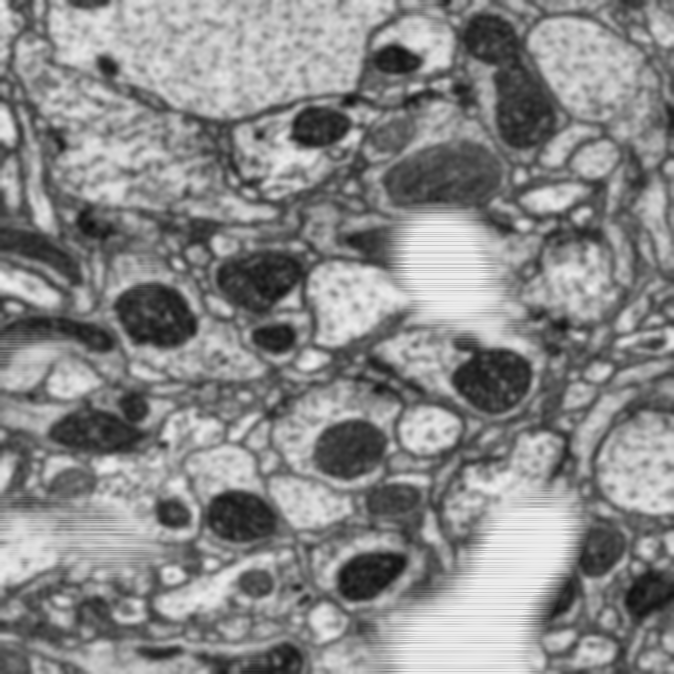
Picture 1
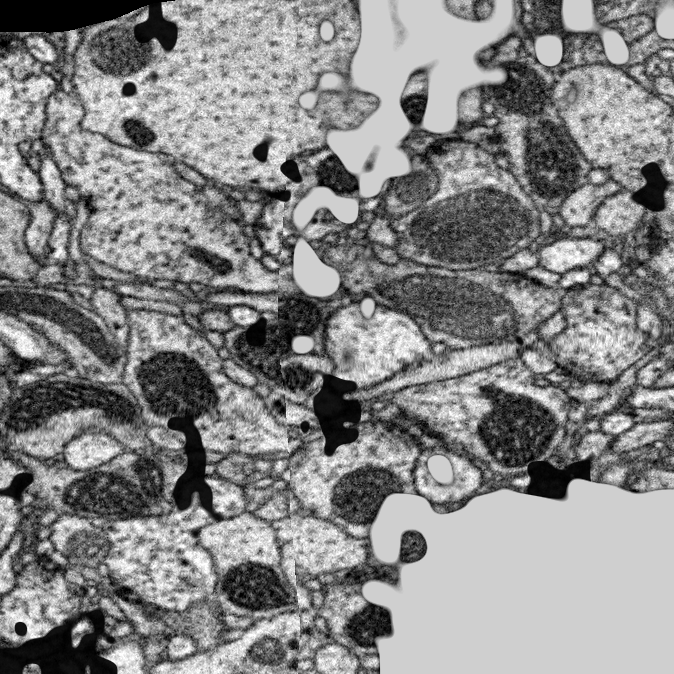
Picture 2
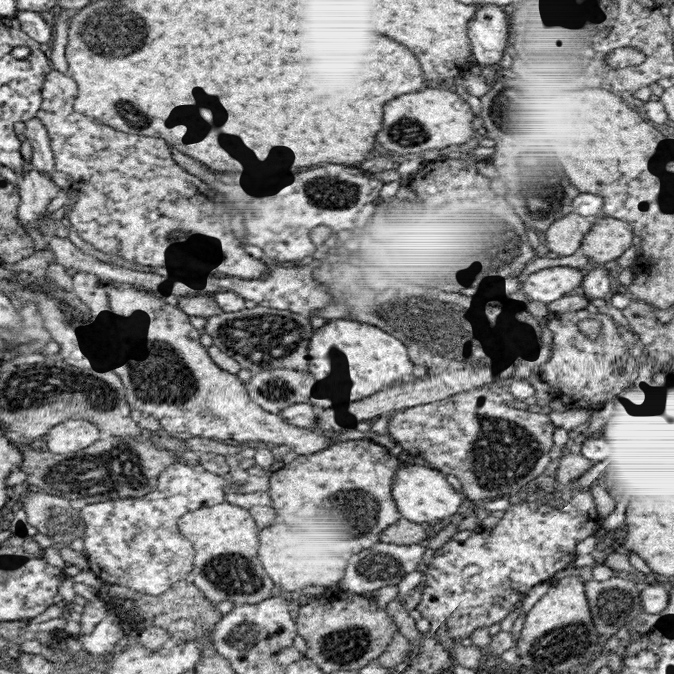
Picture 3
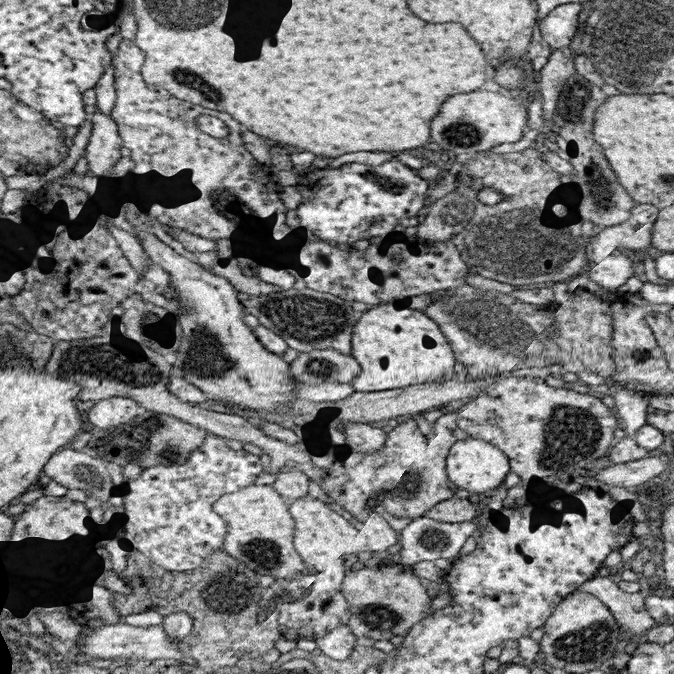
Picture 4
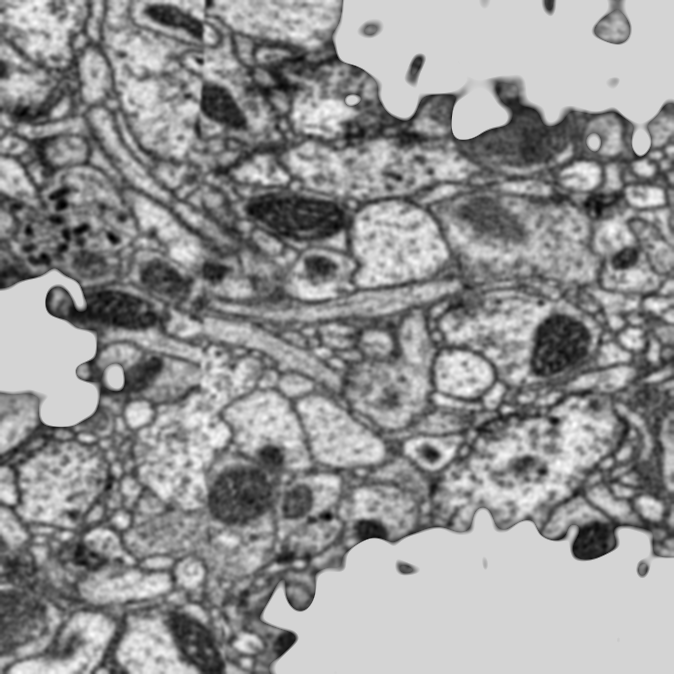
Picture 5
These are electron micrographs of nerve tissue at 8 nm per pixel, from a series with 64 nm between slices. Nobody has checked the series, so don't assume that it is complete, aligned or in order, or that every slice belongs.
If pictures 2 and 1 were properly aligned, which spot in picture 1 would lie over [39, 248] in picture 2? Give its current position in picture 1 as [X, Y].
[12, 183]

